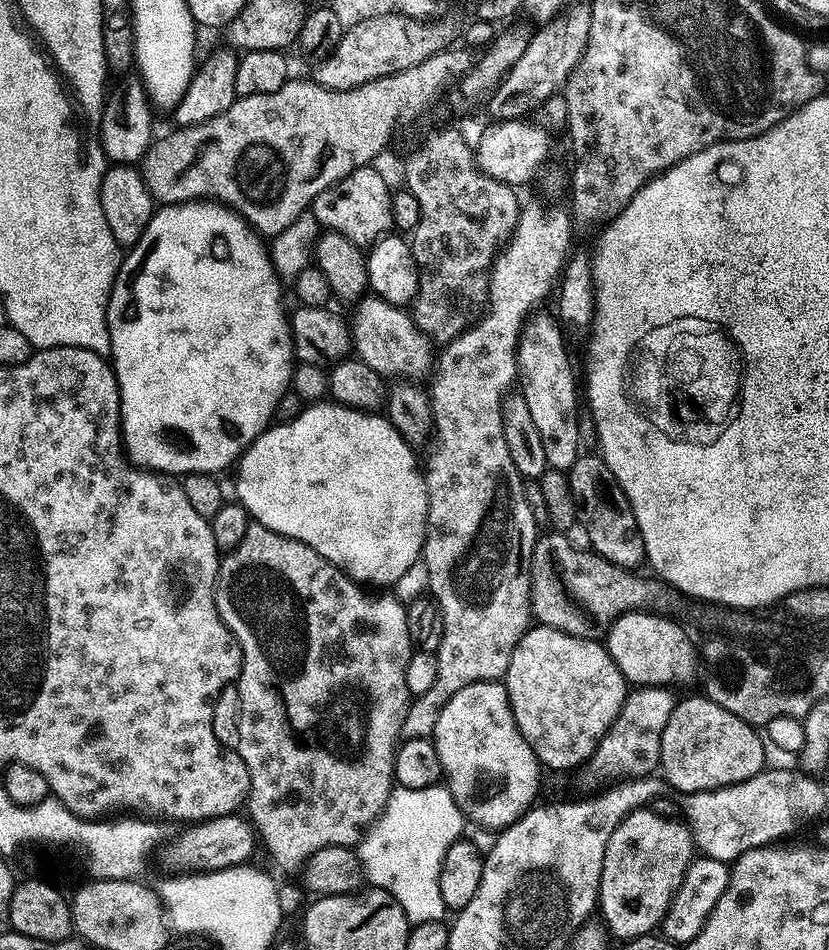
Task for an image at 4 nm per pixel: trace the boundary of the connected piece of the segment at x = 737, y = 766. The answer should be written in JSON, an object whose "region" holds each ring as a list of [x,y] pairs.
{"region":[[[703,694],[679,699],[662,732],[662,750],[660,751],[659,767],[662,775],[677,793],[714,792],[717,788],[728,788],[731,784],[741,784],[758,773],[765,771],[764,751],[760,741],[761,733],[753,725],[748,724],[738,714],[730,714],[718,702],[709,700]]]}

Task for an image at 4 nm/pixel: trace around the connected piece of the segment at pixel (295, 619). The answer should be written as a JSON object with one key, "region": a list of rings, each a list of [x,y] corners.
{"region":[[[255,522],[249,523],[238,546],[220,557],[220,569],[216,575],[216,609],[224,625],[239,642],[242,654],[240,674],[234,684],[234,689],[240,695],[240,721],[236,724],[240,737],[234,743],[234,748],[240,753],[242,762],[246,762],[246,770],[250,774],[246,816],[256,829],[262,848],[276,859],[277,866],[284,872],[299,873],[308,860],[323,848],[352,848],[359,845],[384,811],[388,795],[394,787],[396,750],[402,740],[400,731],[406,722],[410,703],[406,690],[406,662],[410,662],[414,649],[410,642],[410,630],[406,626],[407,607],[395,595],[375,596],[372,592],[375,591],[357,584],[341,568],[322,558],[318,550],[306,546],[306,542],[283,536]]]}

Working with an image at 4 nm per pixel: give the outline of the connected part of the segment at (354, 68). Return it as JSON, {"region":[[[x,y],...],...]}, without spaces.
{"region":[[[395,14],[370,18],[344,30],[344,36],[332,55],[313,67],[316,69],[310,73],[310,79],[323,88],[329,88],[331,92],[350,90],[371,80],[401,72],[410,66],[418,66],[418,62],[441,51],[445,44],[446,41],[429,23]]]}

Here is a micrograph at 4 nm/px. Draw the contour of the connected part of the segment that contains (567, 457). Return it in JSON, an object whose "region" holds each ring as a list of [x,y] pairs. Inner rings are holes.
{"region":[[[533,315],[521,333],[520,347],[518,349],[518,392],[519,395],[523,396],[526,406],[530,406],[530,414],[534,417],[534,427],[538,429],[538,434],[542,437],[542,447],[546,450],[546,460],[549,468],[567,470],[572,468],[577,458],[582,455],[582,448],[580,448],[580,412],[576,409],[576,372],[572,369],[572,360],[568,357],[567,346],[564,345],[566,336],[562,331],[561,325],[553,317],[552,321],[550,317],[540,315]]]}

